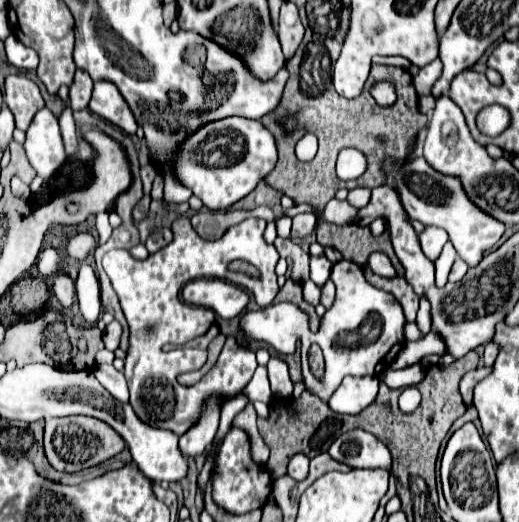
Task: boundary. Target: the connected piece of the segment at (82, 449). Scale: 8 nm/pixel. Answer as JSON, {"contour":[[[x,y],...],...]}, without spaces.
{"contour":[[[76,415],[76,417],[60,417],[60,419],[46,421],[44,449],[46,449],[48,461],[58,471],[74,473],[74,471],[82,471],[88,467],[96,467],[104,463],[106,459],[118,455],[124,447],[126,443],[120,439],[120,435],[116,435],[116,431],[112,431],[112,427],[108,427],[108,423],[100,419]]]}

